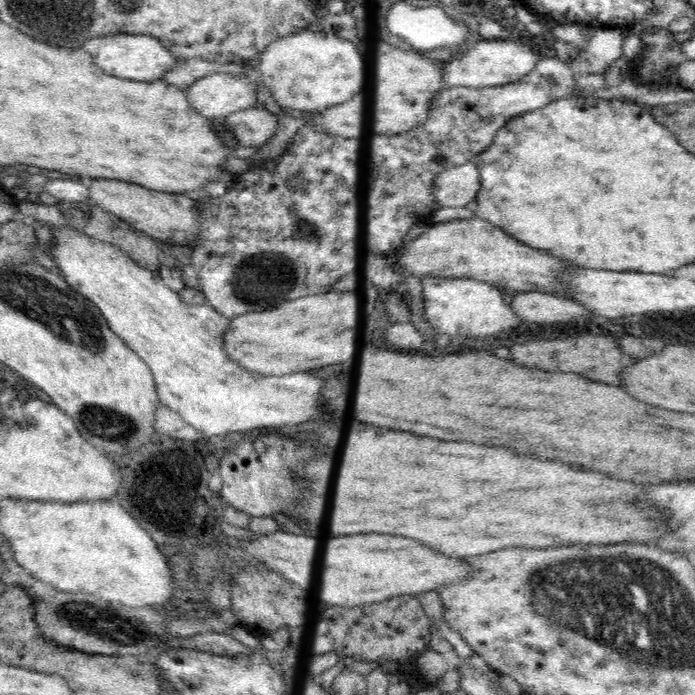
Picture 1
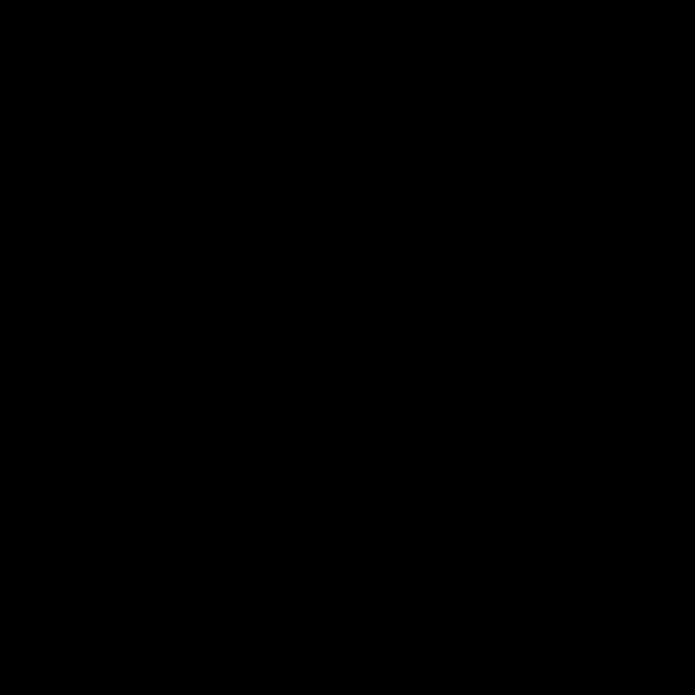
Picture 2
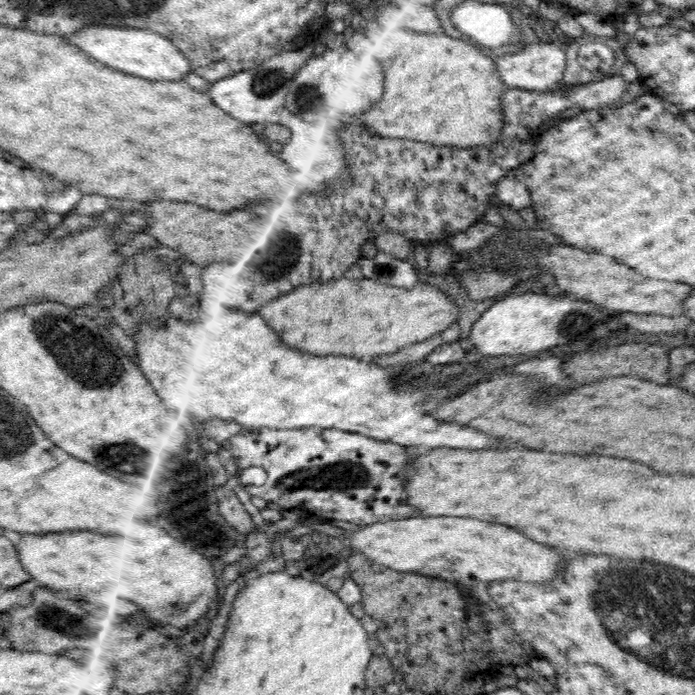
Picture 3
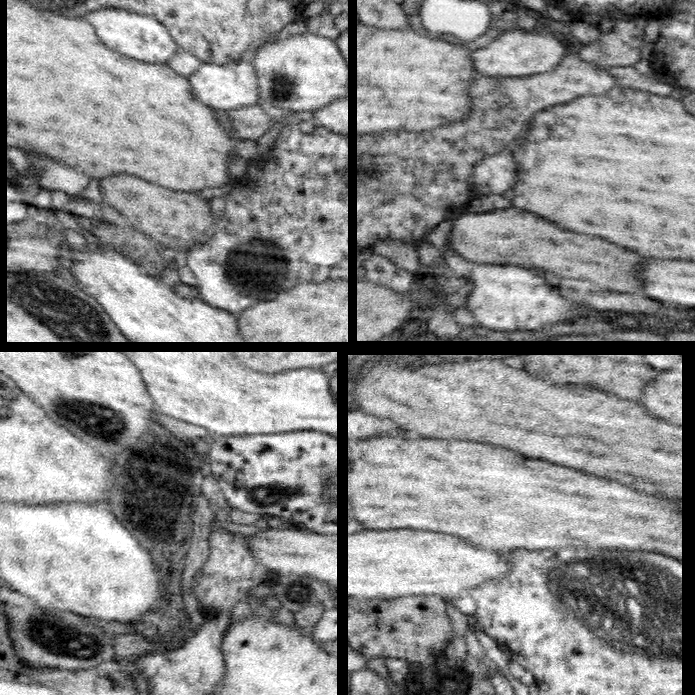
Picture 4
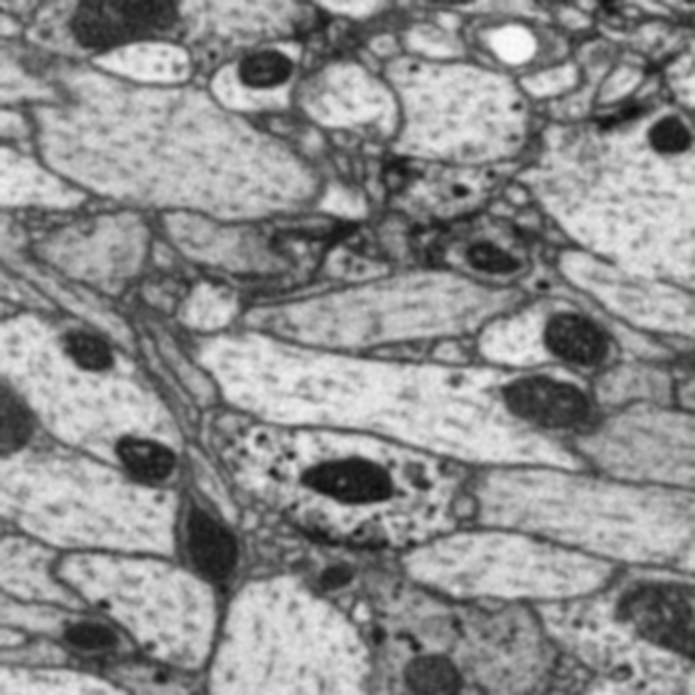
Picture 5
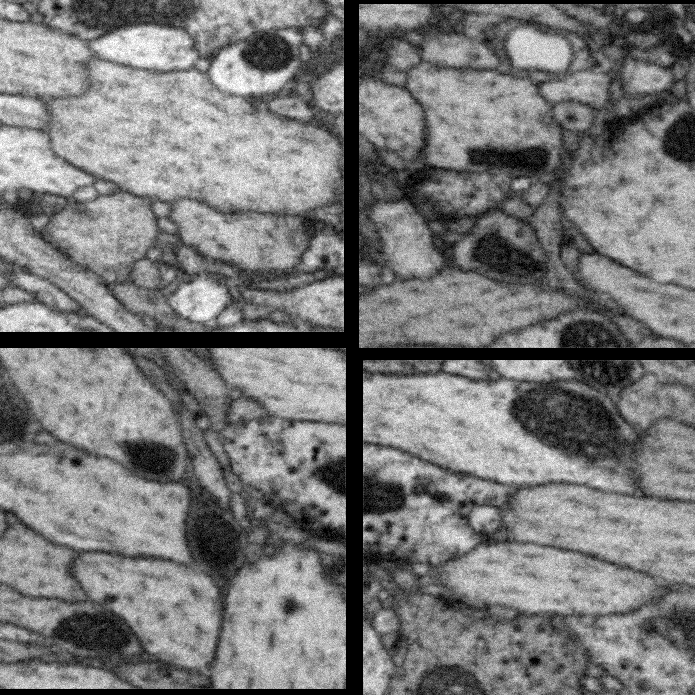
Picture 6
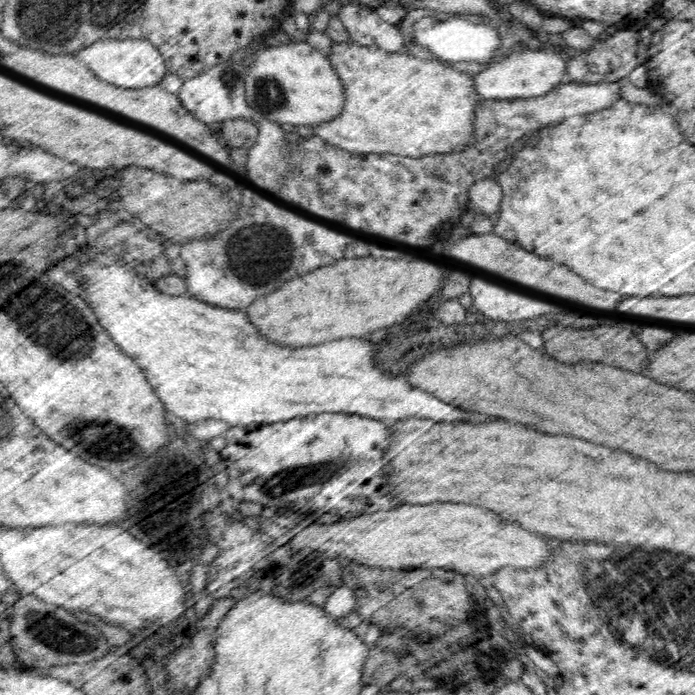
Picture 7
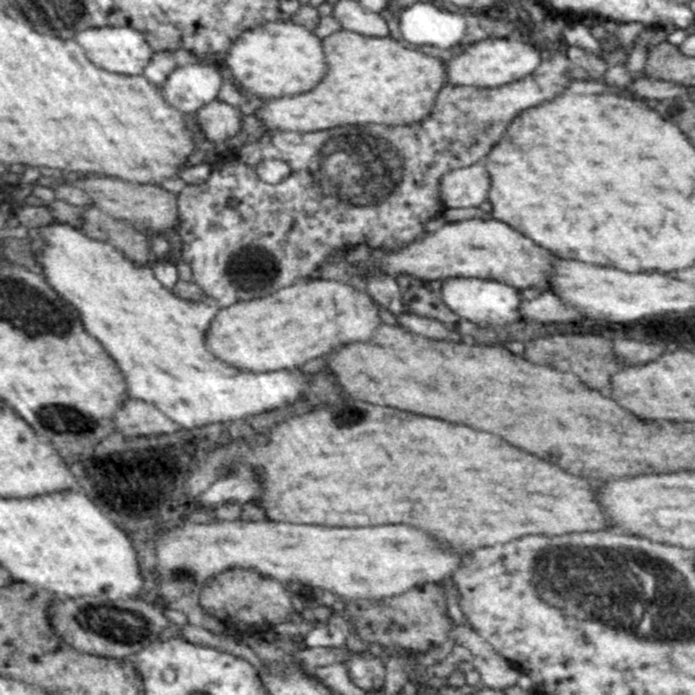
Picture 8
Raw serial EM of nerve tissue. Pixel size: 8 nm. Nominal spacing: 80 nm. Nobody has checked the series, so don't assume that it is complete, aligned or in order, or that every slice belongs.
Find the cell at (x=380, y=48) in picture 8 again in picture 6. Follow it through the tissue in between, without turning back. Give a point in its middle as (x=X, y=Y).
(x=480, y=122)

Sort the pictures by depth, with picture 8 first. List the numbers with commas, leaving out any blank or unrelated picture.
8, 1, 4, 7, 3, 5, 6

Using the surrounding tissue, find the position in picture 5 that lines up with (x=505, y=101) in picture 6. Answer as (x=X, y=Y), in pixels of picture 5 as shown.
(x=494, y=98)

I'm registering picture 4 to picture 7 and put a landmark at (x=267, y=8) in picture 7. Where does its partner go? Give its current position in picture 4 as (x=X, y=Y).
(x=288, y=5)

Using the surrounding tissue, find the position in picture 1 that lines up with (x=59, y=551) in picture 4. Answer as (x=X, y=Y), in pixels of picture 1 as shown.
(x=86, y=548)

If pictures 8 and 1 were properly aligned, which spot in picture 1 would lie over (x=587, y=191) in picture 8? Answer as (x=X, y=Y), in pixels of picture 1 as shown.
(x=568, y=191)

